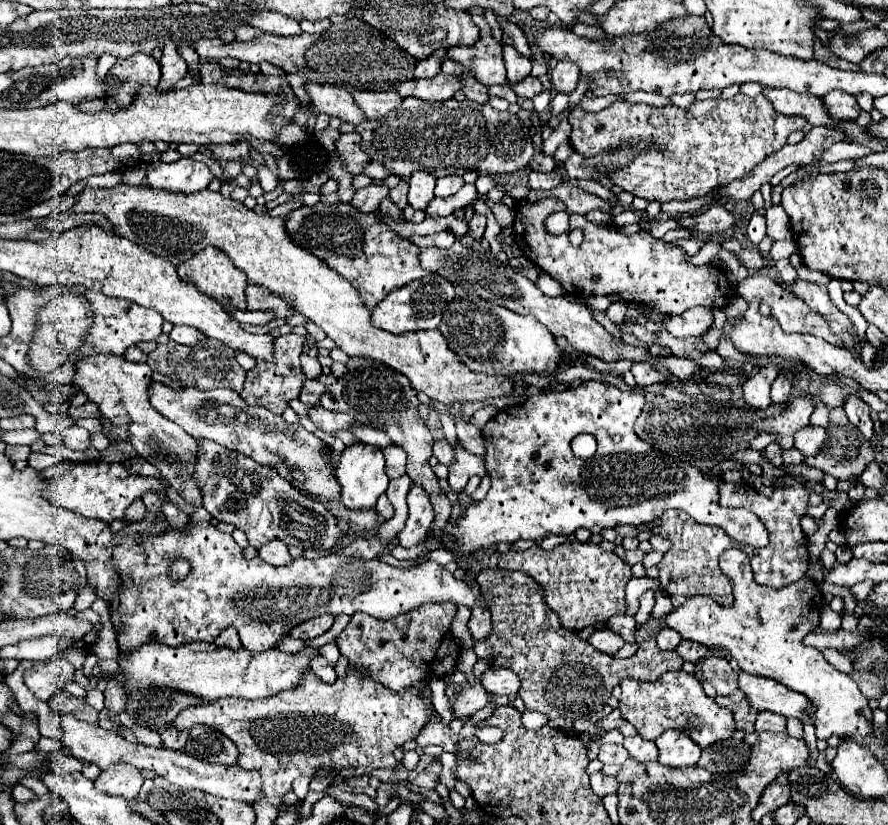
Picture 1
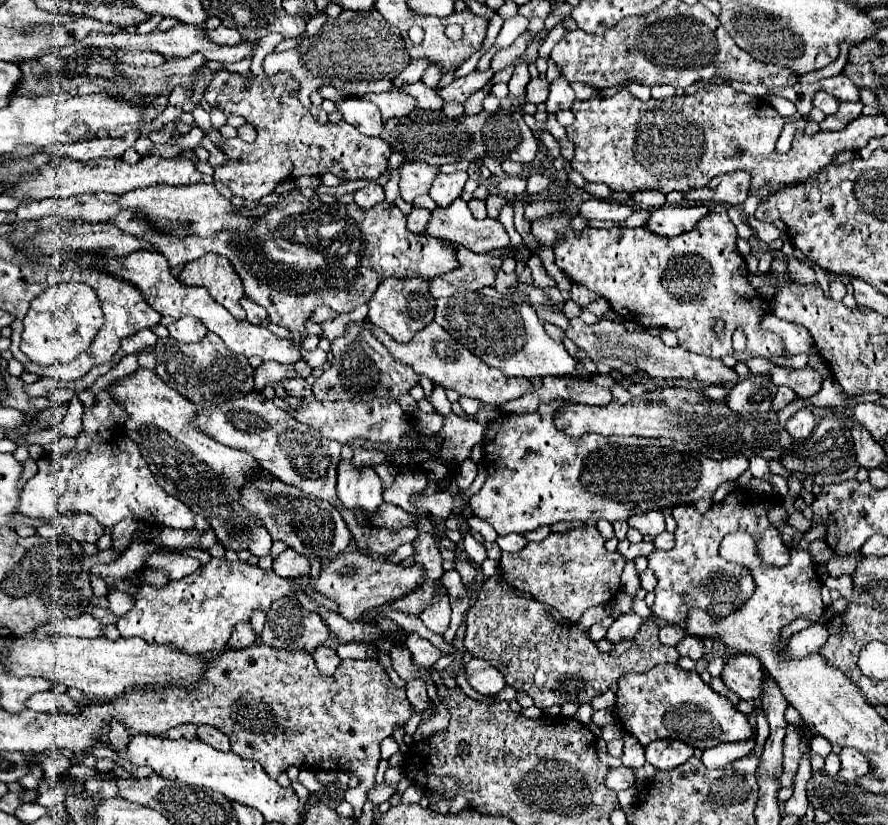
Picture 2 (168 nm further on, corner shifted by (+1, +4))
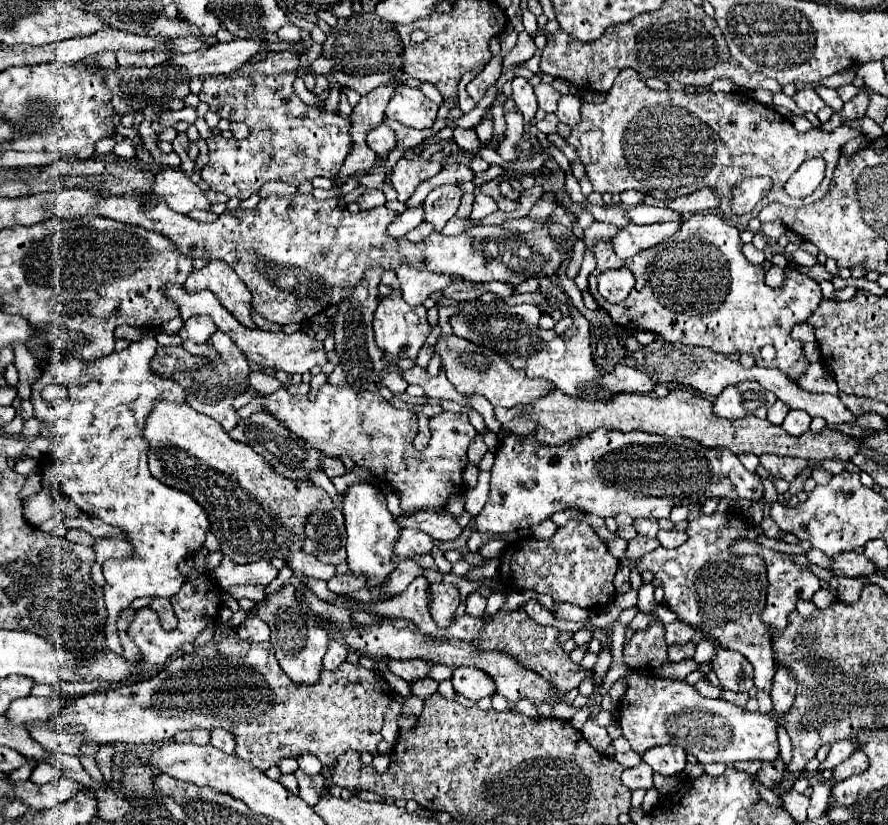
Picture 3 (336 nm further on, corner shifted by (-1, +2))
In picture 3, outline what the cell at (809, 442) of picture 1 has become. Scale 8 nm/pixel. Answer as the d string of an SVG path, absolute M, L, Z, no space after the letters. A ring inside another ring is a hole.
M789 411L789 415L781 423L781 427L789 435L803 435L803 433L809 431L809 423L811 423L811 417L807 413L803 413L803 411Z

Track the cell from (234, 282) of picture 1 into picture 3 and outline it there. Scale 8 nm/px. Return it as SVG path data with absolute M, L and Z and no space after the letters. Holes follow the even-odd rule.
M209 261L203 269L195 269L185 285L189 293L209 289L221 301L221 305L237 317L245 327L255 327L251 321L251 291L243 285L243 281L233 273L233 269L225 261Z

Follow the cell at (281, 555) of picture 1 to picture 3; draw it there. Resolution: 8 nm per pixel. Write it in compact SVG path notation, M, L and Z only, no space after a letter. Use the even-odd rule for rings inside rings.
M295 551L285 559L285 565L295 571L295 573L303 573L307 577L315 577L315 579L325 579L329 581L335 575L335 567L333 565L325 565L321 561L317 561L313 555L303 553L303 551Z

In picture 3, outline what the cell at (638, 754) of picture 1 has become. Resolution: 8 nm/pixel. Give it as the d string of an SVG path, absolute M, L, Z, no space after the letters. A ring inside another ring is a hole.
M627 751L627 753L617 753L615 759L627 769L627 767L635 767L641 763L641 755L635 753L635 751Z

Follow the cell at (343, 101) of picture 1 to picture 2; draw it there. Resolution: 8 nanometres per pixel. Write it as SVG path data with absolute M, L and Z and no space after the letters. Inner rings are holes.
M347 97L347 99L343 99L335 105L343 113L343 121L347 121L351 125L357 125L357 129L363 135L369 135L369 137L379 137L381 135L383 119L381 119L381 113L379 113L375 103L369 103L361 97L355 97L355 99Z

